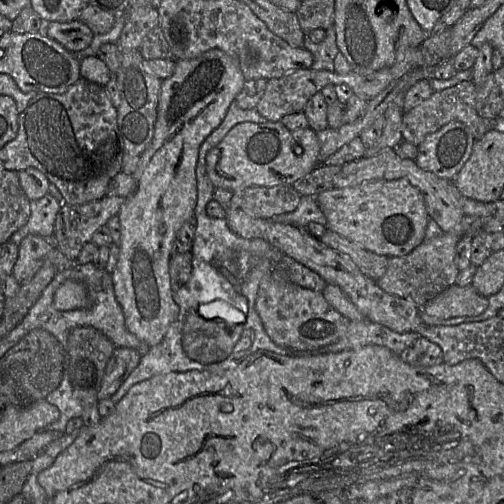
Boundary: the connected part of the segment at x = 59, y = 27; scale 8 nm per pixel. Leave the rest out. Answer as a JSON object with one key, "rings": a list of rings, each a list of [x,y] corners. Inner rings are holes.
{"rings":[[[79,20],[48,23],[44,34],[72,53],[78,53],[89,47],[94,38],[91,29]]]}

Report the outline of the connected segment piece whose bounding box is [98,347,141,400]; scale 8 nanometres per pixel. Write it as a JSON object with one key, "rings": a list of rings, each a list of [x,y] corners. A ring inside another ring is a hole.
{"rings":[[[117,347],[109,359],[101,386],[98,400],[108,399],[114,395],[131,372],[138,366],[141,355],[132,348]]]}

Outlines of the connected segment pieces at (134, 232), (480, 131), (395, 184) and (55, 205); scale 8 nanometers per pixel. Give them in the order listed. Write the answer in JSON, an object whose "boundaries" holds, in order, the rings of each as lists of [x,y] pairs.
{"boundaries":[[[[211,49],[194,59],[177,60],[173,75],[162,80],[153,139],[132,174],[136,188],[125,199],[118,213],[121,245],[119,259],[112,273],[115,297],[122,308],[126,328],[150,347],[162,341],[170,324],[179,314],[179,306],[173,299],[169,264],[172,245],[179,229],[194,216],[197,203],[196,165],[200,146],[222,123],[230,104],[245,83],[238,61],[220,49]]],[[[464,81],[447,89],[434,91],[428,99],[404,113],[401,126],[402,140],[418,146],[427,135],[438,131],[451,121],[461,122],[469,129],[474,140],[480,139],[486,132],[499,125],[497,120],[489,120],[478,115],[475,97],[476,87],[472,81]]],[[[405,178],[331,188],[315,196],[330,229],[359,247],[387,257],[405,256],[422,243],[429,219],[421,193]]],[[[49,193],[41,199],[32,200],[28,222],[17,230],[10,240],[19,245],[26,236],[34,234],[53,241],[55,222],[62,205],[62,202]]]]}

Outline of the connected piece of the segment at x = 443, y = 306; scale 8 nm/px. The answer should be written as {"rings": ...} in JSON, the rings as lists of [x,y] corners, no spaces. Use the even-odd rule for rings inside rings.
{"rings":[[[453,284],[430,299],[421,310],[436,318],[449,319],[478,316],[487,307],[488,297],[480,295],[471,284],[465,287]]]}

